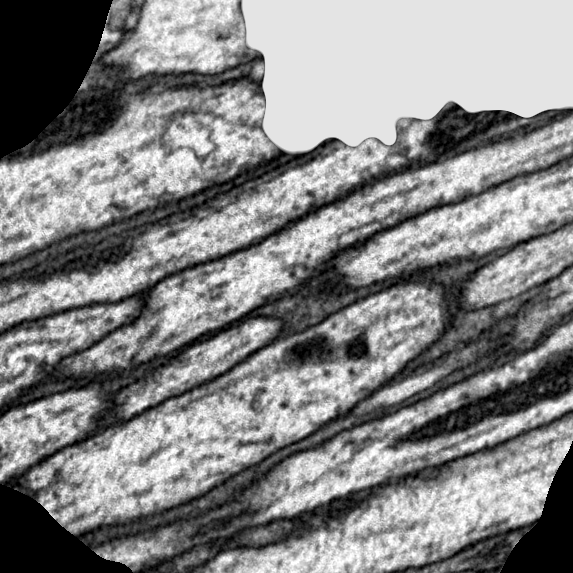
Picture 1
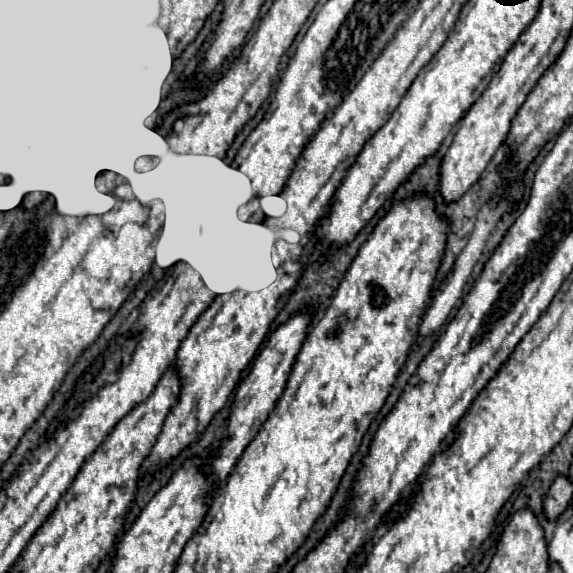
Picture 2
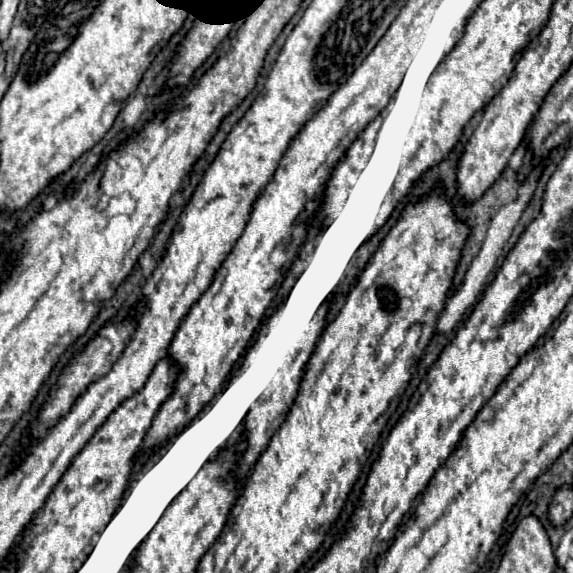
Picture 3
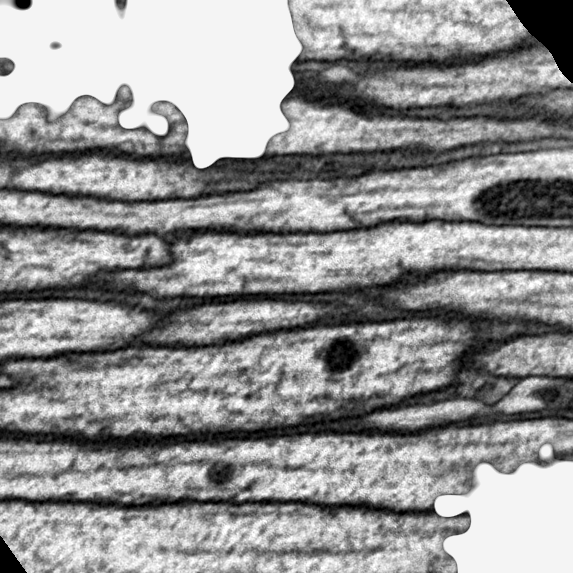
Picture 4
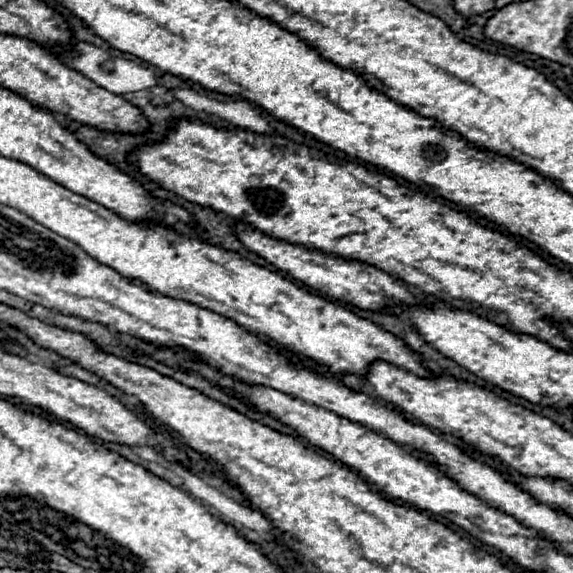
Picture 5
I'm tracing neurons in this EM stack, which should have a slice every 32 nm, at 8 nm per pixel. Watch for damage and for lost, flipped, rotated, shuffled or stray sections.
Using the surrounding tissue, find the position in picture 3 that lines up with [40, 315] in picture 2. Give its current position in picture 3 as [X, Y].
[31, 309]

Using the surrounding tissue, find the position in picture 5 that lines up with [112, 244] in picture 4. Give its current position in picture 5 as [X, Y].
[420, 406]

